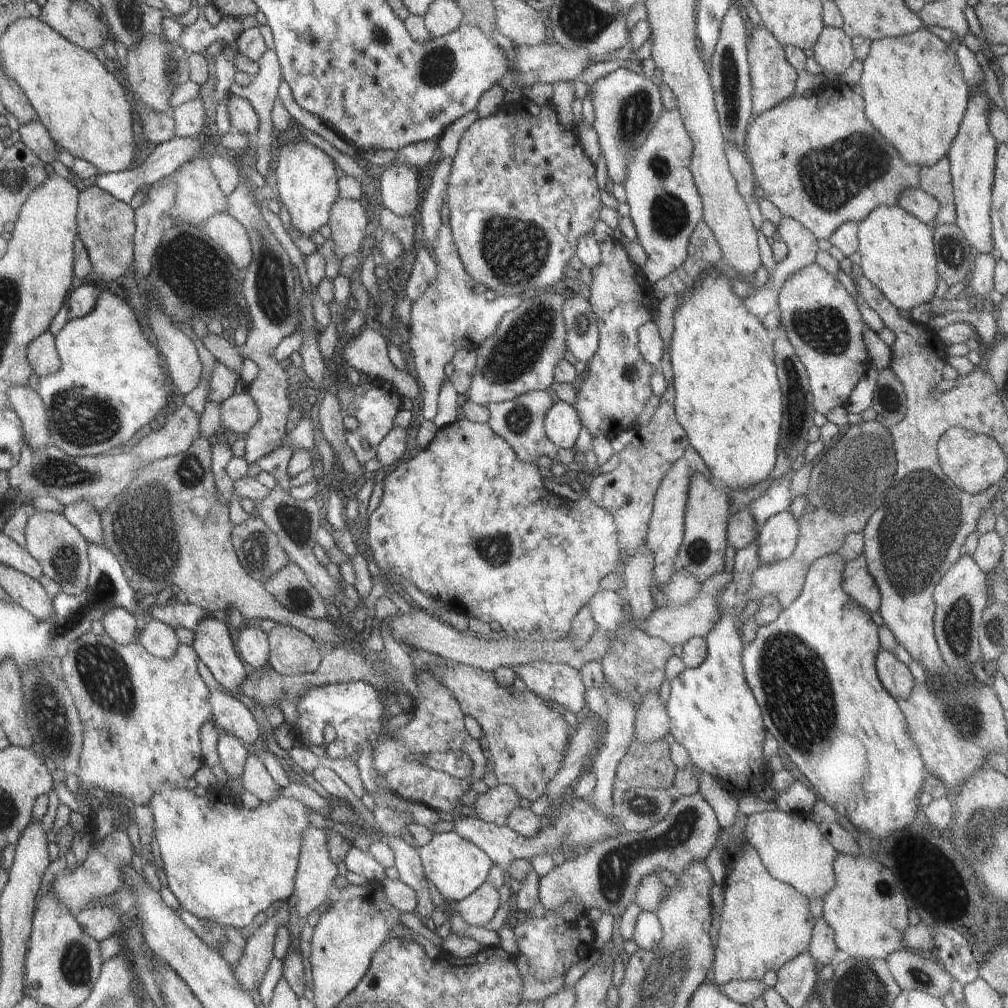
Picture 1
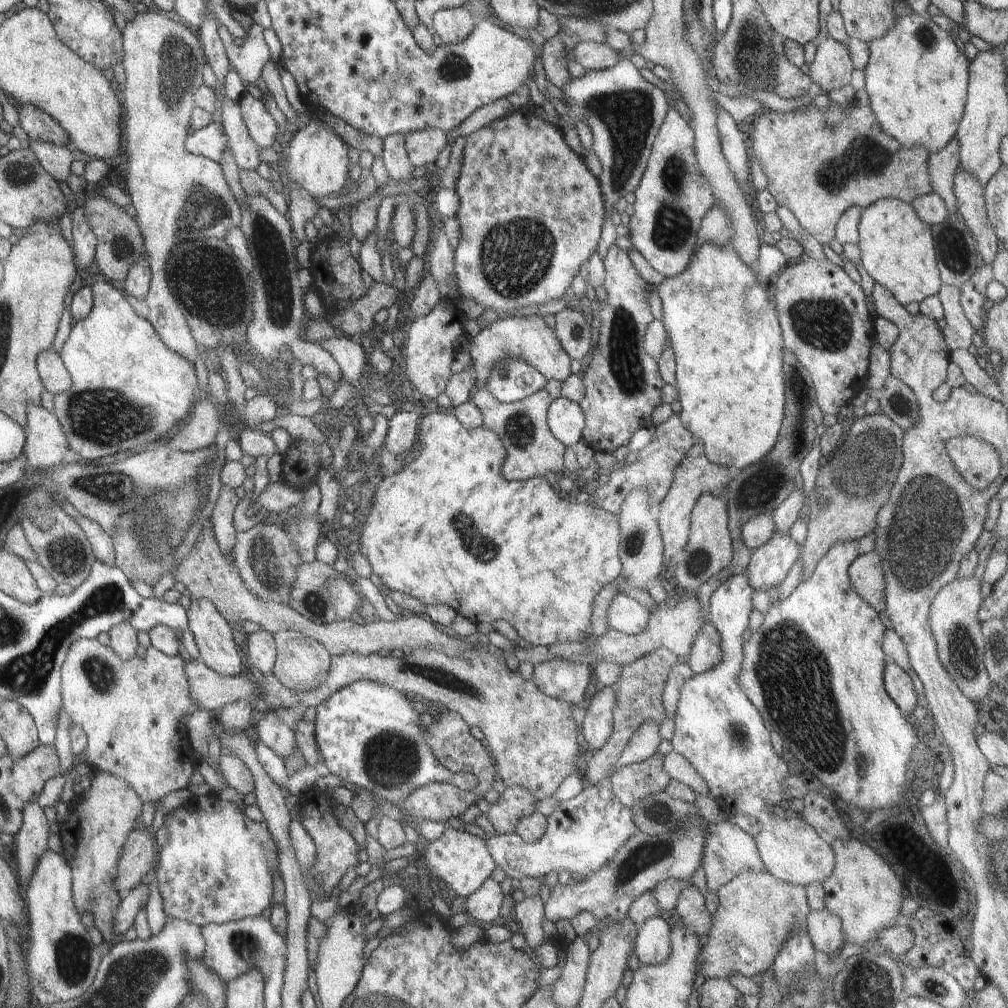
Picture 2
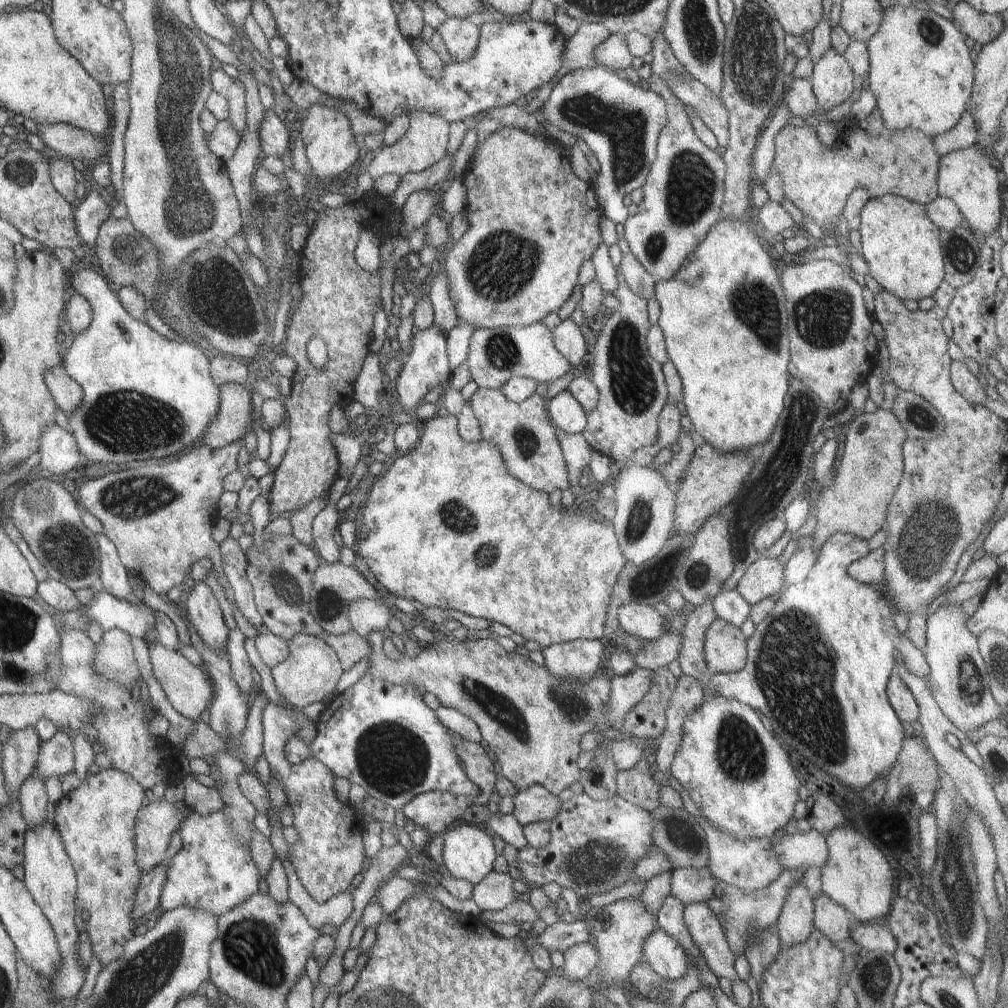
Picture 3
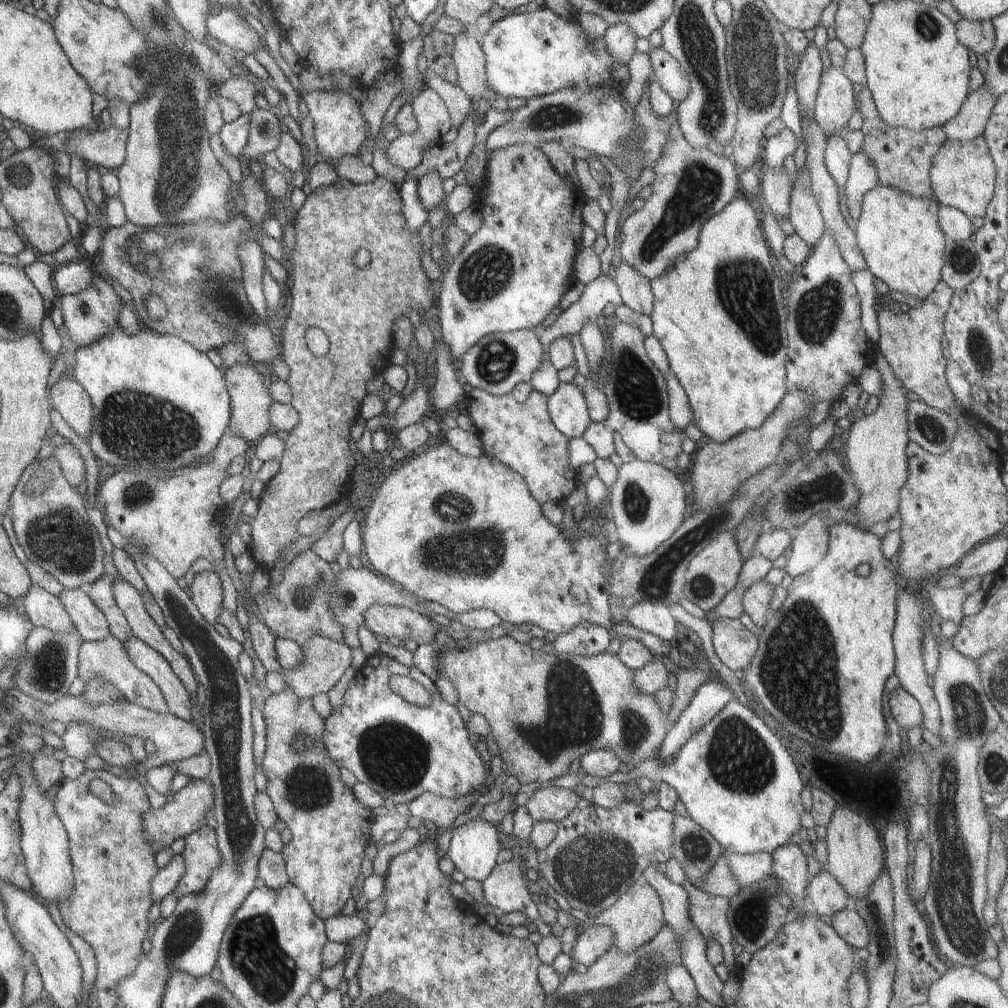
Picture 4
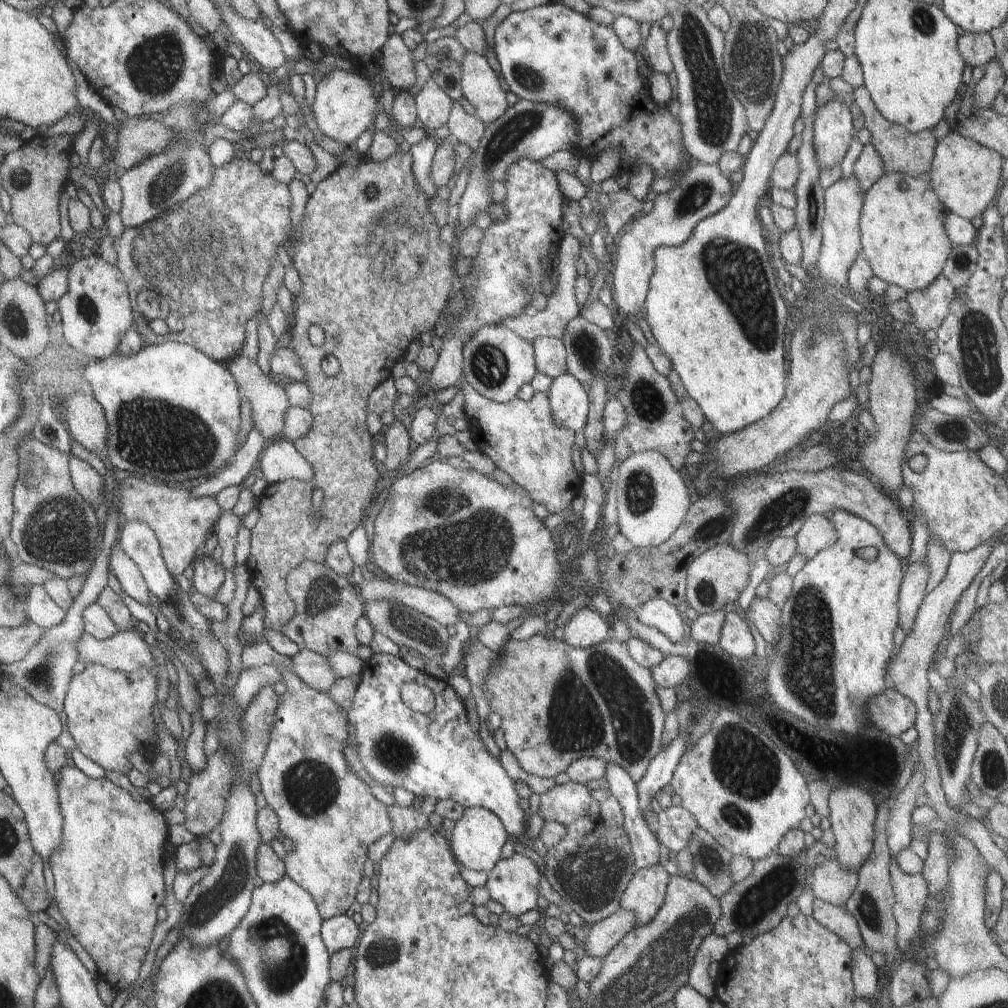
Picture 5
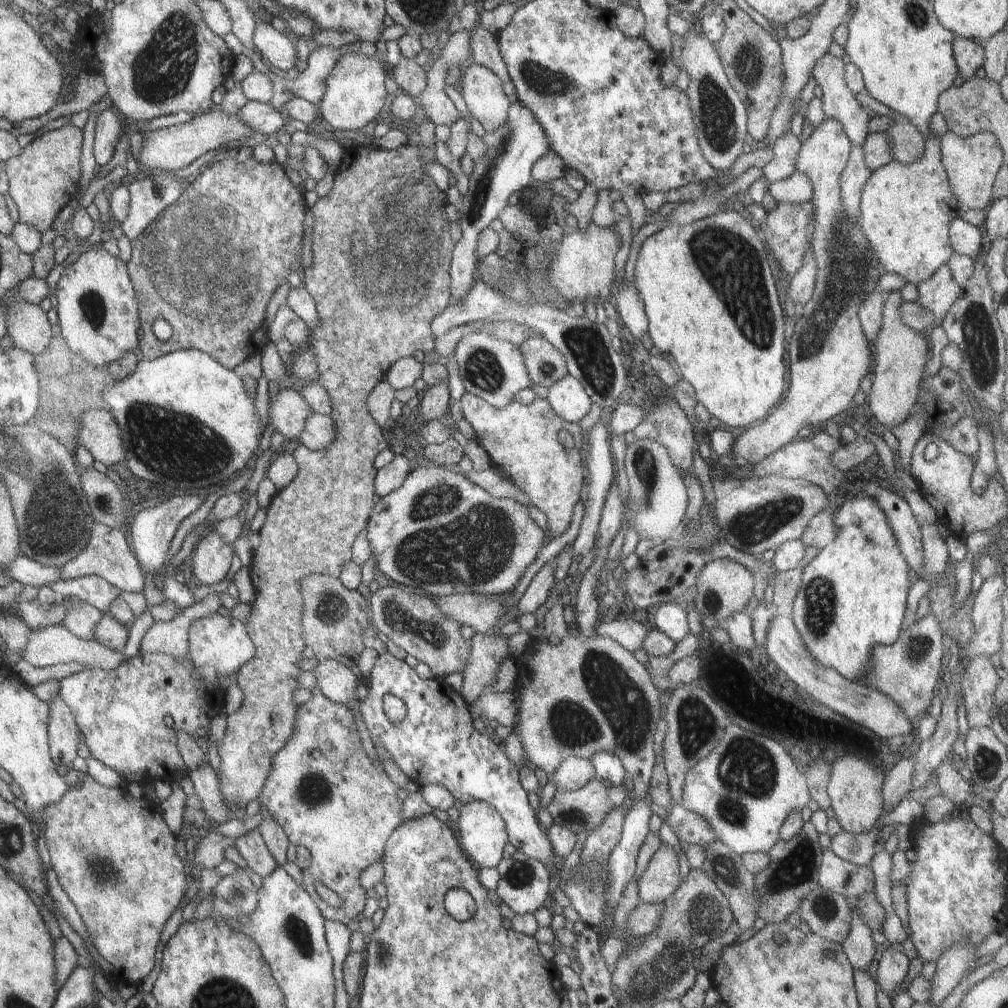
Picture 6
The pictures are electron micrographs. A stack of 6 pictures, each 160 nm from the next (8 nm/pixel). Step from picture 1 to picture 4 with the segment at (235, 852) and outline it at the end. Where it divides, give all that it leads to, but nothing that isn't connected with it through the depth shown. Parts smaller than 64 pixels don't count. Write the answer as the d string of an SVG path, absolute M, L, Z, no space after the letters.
M206 824L185 836L185 848L182 854L185 871L172 892L178 900L185 894L203 892L205 882L211 876L210 871L220 864L221 854L217 847L216 831Z

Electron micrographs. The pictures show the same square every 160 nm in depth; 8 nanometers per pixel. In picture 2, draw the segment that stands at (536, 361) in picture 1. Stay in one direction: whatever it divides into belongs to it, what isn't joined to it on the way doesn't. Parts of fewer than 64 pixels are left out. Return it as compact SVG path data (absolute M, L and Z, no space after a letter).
M508 357L508 360L492 369L484 387L500 402L510 404L542 390L547 381L545 376L529 364Z

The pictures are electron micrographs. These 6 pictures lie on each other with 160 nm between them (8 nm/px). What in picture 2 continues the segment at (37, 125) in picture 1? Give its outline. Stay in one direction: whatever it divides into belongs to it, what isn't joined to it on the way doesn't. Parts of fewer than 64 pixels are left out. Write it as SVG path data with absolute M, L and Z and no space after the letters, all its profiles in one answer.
M28 140L27 147L34 152L44 170L58 182L66 182L72 164L72 153L66 147L59 147L49 142Z

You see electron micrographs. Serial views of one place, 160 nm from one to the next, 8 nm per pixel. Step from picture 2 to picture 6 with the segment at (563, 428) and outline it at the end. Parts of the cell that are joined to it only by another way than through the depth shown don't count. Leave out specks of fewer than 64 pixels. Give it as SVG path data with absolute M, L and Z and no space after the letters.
M570 374L547 388L546 400L554 412L570 424L580 422L592 406L580 381Z

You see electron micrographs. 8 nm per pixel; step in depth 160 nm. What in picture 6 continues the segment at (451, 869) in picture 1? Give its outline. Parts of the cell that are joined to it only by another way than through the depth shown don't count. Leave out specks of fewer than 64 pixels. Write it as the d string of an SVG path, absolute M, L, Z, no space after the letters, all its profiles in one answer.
M470 801L460 810L460 848L476 866L497 868L503 859L504 847L509 843L505 820L486 801Z

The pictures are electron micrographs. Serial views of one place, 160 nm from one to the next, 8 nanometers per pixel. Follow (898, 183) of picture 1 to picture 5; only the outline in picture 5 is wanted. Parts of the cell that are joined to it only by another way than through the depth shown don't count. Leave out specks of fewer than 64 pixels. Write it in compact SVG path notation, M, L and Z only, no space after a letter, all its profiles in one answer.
M866 87L854 89L853 94L855 102L864 114L865 127L872 133L871 143L878 151L885 164L885 173L901 172L912 175L913 177L928 174L931 170L935 148L937 147L937 138L932 130L923 130L919 133L911 133L902 125L890 122L881 116L880 111L874 106Z

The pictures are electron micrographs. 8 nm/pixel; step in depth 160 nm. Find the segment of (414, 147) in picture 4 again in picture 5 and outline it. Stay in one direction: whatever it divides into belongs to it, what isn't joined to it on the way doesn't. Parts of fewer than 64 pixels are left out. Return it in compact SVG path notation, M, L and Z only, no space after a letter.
M430 79L414 97L417 115L426 130L434 131L447 124L453 100Z

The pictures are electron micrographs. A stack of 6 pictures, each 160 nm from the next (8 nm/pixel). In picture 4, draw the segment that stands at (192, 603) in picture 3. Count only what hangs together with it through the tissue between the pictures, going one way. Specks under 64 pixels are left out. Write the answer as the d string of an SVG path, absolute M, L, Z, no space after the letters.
M212 571L195 573L189 589L189 597L198 607L200 614L211 625L218 620L222 608L222 583L220 577Z

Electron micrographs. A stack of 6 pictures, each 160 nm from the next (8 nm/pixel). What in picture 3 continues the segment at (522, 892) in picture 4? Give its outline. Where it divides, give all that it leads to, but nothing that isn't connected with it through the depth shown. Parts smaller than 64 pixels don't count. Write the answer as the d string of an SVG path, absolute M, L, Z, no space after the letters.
M492 871L482 882L473 888L474 902L482 911L504 910L509 904L518 901L514 880L508 873Z

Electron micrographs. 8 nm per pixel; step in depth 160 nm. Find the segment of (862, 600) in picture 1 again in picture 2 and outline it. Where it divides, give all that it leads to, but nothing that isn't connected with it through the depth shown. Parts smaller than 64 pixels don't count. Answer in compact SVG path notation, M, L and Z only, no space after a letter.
M876 551L858 555L849 566L849 579L857 593L879 614L886 610L885 580Z

